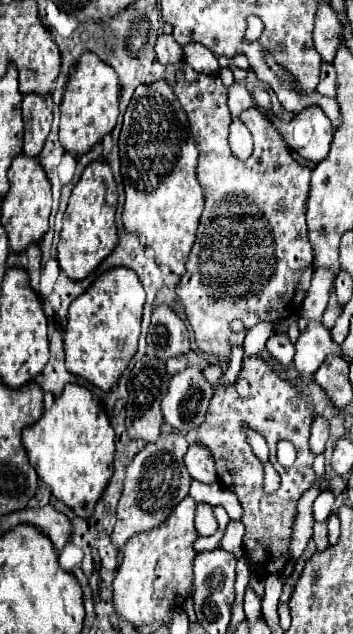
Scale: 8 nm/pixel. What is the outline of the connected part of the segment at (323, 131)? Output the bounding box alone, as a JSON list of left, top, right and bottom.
[267,110,333,162]

